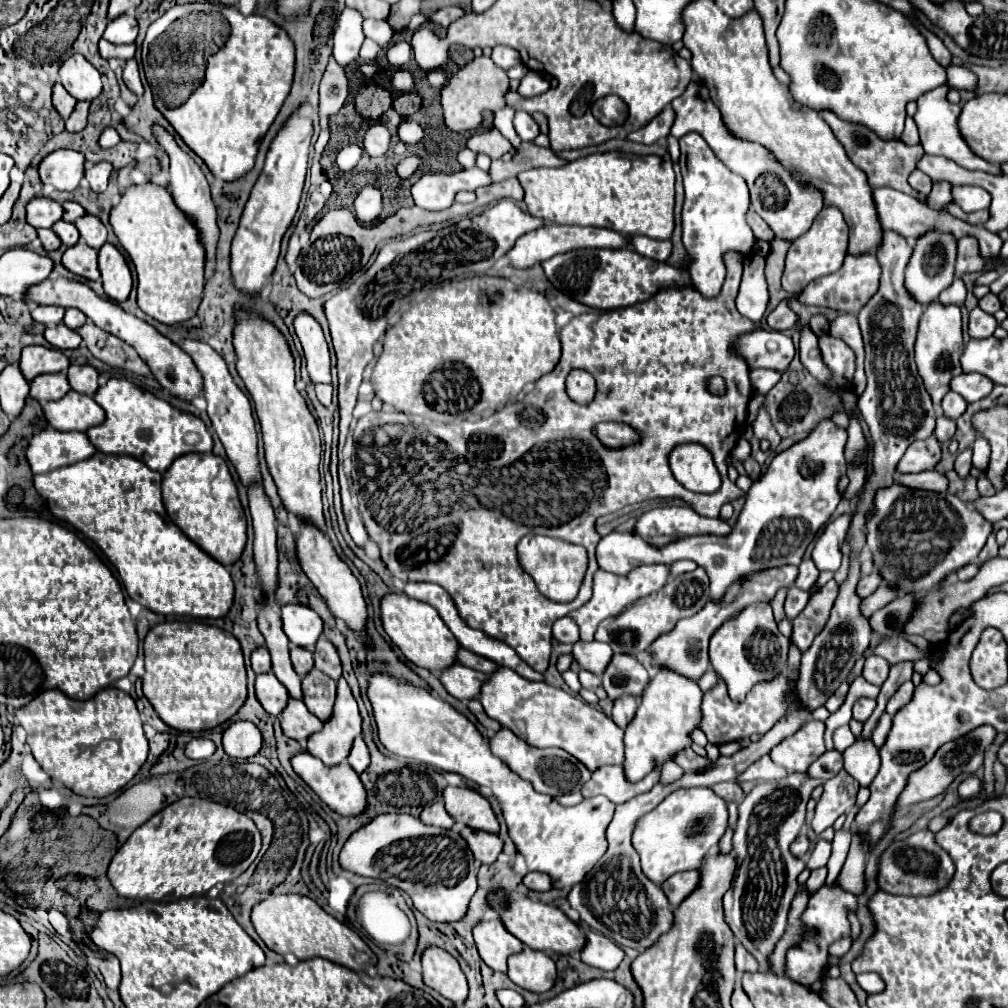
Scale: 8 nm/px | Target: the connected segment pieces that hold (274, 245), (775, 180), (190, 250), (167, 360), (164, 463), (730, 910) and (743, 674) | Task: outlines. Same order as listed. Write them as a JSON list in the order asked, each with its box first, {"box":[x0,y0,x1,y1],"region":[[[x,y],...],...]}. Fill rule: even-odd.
[{"box":[230,111,314,295],"region":[[[294,111],[274,137],[270,151],[266,155],[264,169],[250,193],[250,199],[240,219],[240,227],[232,241],[232,263],[230,263],[236,287],[248,293],[254,295],[260,293],[268,275],[276,267],[280,255],[280,241],[288,231],[288,227],[292,225],[304,189],[308,161],[312,157],[312,133],[314,133],[312,119]]]},{"box":[670,77,824,241],"region":[[[694,77],[694,81],[688,85],[688,89],[682,97],[672,101],[672,109],[674,109],[676,117],[674,117],[674,125],[672,125],[670,133],[678,139],[682,135],[686,135],[688,131],[700,133],[706,139],[706,143],[714,149],[714,153],[724,163],[728,163],[728,167],[734,173],[738,173],[746,179],[746,183],[750,187],[752,209],[772,227],[776,237],[794,241],[810,229],[814,217],[824,207],[824,195],[810,183],[798,183],[796,177],[792,177],[792,173],[766,147],[760,147],[758,143],[730,135],[728,127],[724,127],[720,109],[712,103],[712,99],[708,95],[708,87],[704,87],[704,83],[698,77]]]},{"box":[110,183,204,325],"region":[[[154,183],[128,189],[112,209],[110,223],[136,265],[138,307],[164,325],[192,319],[204,291],[204,247],[196,227],[180,213],[168,189]]]},{"box":[26,277,204,403],"region":[[[48,277],[44,279],[44,283],[36,285],[36,287],[28,287],[26,301],[34,301],[38,305],[60,305],[60,307],[74,307],[80,309],[88,319],[92,319],[100,329],[124,339],[126,343],[130,343],[132,347],[136,347],[138,355],[148,363],[150,371],[154,373],[156,381],[174,397],[190,403],[196,397],[204,395],[204,379],[200,375],[200,371],[196,369],[194,361],[190,359],[190,355],[186,355],[178,345],[174,345],[170,339],[166,339],[164,335],[160,335],[152,325],[148,325],[146,321],[126,313],[124,309],[120,309],[120,305],[112,303],[110,299],[102,299],[98,297],[88,285],[80,283],[80,281],[72,281],[72,279],[64,279],[64,277]]]},{"box":[86,379,212,473],"region":[[[109,379],[104,387],[100,387],[94,395],[94,401],[106,411],[104,423],[86,431],[90,443],[102,453],[124,453],[144,461],[152,471],[164,473],[172,461],[190,451],[212,451],[212,435],[206,425],[188,413],[182,413],[168,405],[166,401],[154,397],[152,393],[132,385],[126,379]],[[188,433],[196,433],[200,441],[190,447],[184,443]]]},{"box":[724,773,824,971],"region":[[[788,773],[784,779],[758,783],[738,805],[740,817],[738,817],[738,825],[734,831],[734,849],[732,849],[736,855],[736,871],[732,877],[732,885],[724,895],[724,915],[726,915],[726,923],[734,931],[736,939],[740,939],[744,943],[744,947],[758,959],[758,963],[764,971],[770,967],[768,955],[772,953],[776,941],[786,931],[788,909],[798,891],[796,877],[806,869],[806,863],[790,853],[790,845],[798,837],[798,833],[804,825],[806,803],[810,799],[812,789],[818,785],[824,785],[824,781],[812,779],[808,773]]]},{"box":[710,603,790,701],"region":[[[770,603],[748,605],[736,619],[726,621],[710,639],[710,661],[718,677],[726,683],[734,701],[744,701],[746,693],[764,681],[776,679],[788,661],[790,641],[778,631]]]}]

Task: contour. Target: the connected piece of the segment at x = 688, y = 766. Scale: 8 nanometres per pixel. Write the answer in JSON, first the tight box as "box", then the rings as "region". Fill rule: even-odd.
{"box":[676,749,710,773],"region":[[[686,749],[686,751],[678,753],[676,763],[678,763],[686,773],[698,773],[698,771],[704,771],[704,769],[710,765],[710,759],[696,755],[692,749]]]}

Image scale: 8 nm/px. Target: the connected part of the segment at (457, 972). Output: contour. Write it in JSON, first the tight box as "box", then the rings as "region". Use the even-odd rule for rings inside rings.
{"box":[422,947,468,1003],"region":[[[430,947],[422,955],[424,983],[438,991],[452,1003],[464,1003],[468,999],[468,981],[458,961],[444,949]]]}

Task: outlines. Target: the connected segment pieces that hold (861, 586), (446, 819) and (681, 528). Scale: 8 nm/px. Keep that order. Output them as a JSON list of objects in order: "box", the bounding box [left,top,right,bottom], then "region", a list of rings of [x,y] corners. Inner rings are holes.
[{"box":[856,571,882,599],"region":[[[874,571],[872,575],[868,575],[868,577],[860,579],[860,583],[858,583],[858,587],[856,587],[856,593],[864,599],[864,597],[872,595],[872,593],[878,589],[878,585],[880,585],[880,583],[882,583],[882,577],[878,575],[878,571]]]},{"box":[420,801,454,829],"region":[[[442,801],[432,803],[430,807],[426,807],[426,811],[422,811],[420,819],[428,825],[436,825],[436,827],[442,827],[442,829],[450,829],[454,825],[454,819],[446,813]]]},{"box":[634,507,732,547],"region":[[[660,507],[644,513],[634,531],[648,543],[664,547],[688,535],[728,535],[732,527],[720,519],[700,517],[690,507]]]}]

